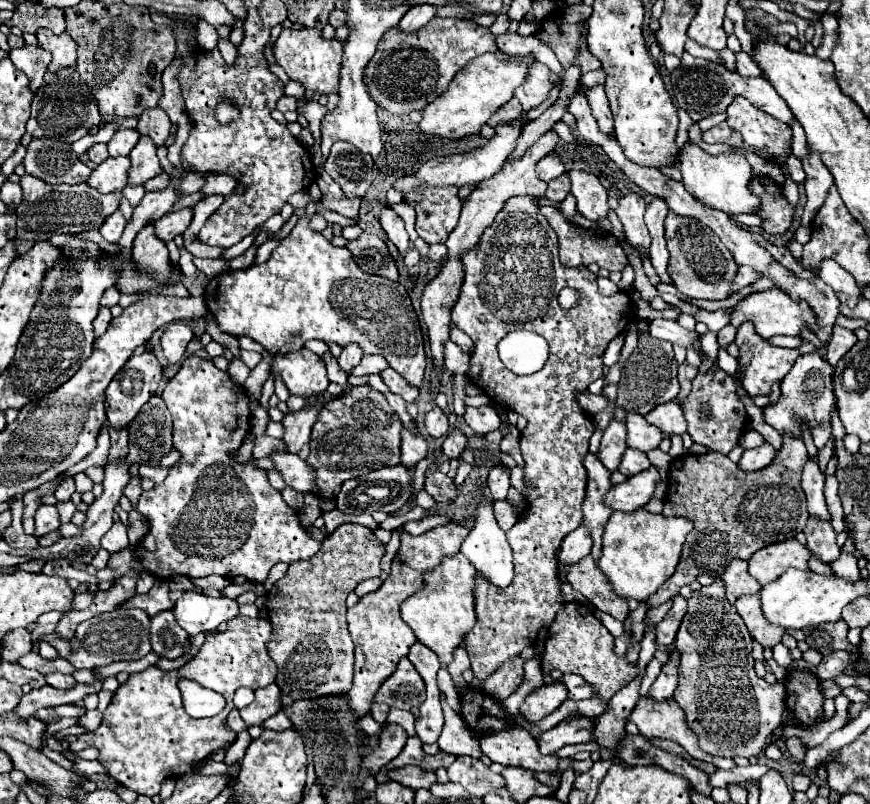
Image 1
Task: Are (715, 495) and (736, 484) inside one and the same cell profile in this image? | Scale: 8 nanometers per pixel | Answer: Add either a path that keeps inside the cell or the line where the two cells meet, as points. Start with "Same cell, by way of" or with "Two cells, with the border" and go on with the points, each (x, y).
Same cell, by way of (723, 484)

